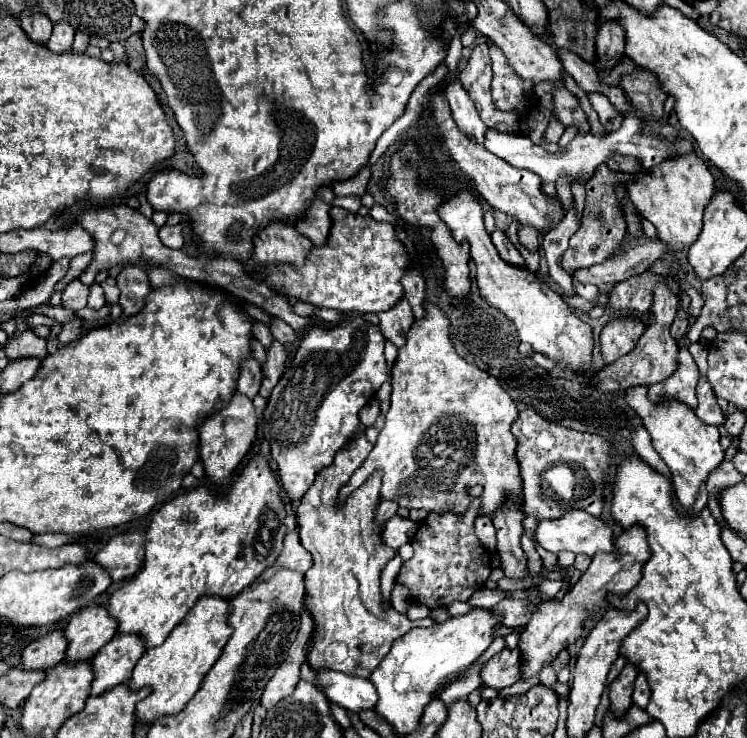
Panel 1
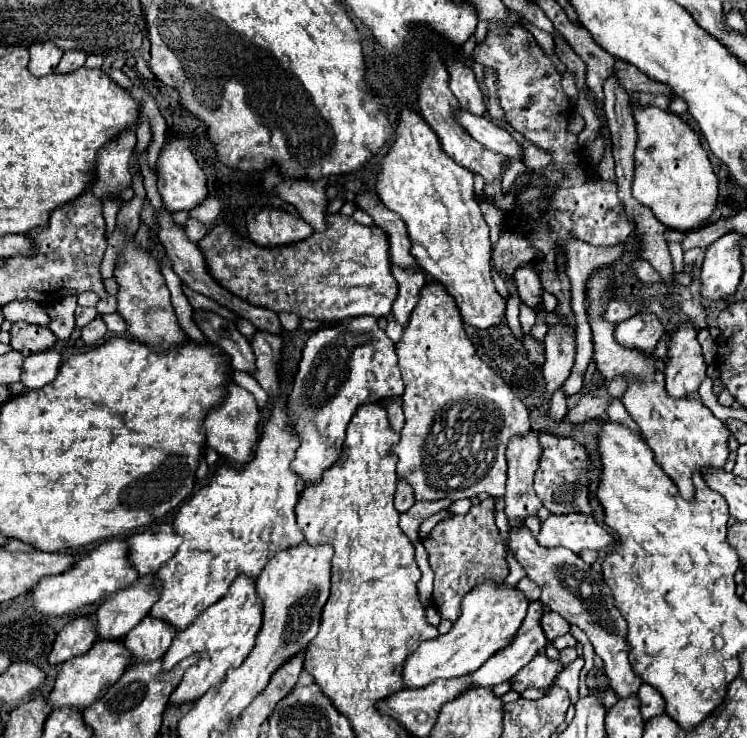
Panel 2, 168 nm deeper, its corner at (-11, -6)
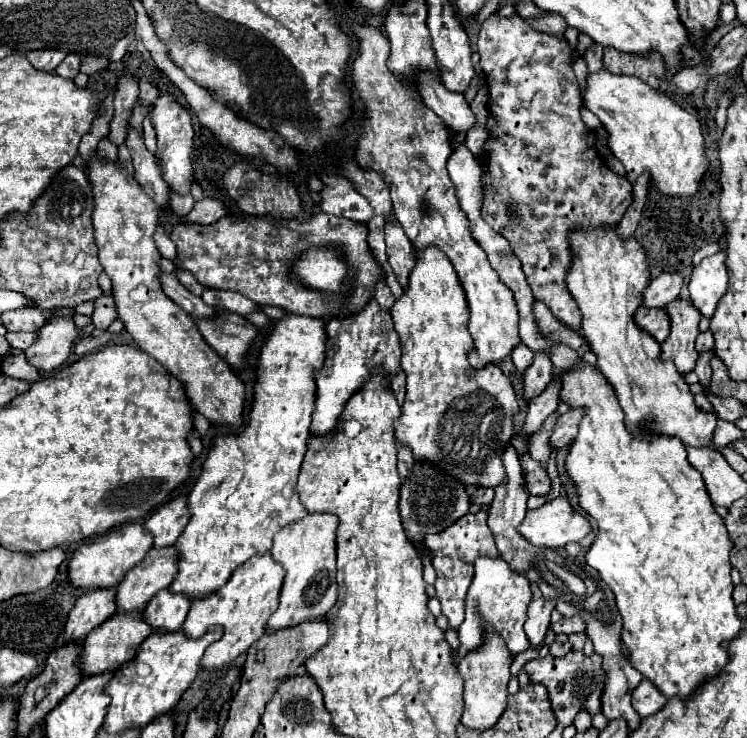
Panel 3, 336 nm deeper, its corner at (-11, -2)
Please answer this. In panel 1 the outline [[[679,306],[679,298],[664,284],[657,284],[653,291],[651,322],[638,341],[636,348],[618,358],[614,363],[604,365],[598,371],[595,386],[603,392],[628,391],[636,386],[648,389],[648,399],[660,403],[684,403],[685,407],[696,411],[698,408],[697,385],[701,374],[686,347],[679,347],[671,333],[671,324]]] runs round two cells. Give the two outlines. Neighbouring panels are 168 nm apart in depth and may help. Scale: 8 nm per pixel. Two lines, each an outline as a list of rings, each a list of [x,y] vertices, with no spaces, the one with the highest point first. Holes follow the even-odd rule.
[[[657,284],[653,291],[651,322],[638,341],[636,348],[618,358],[614,363],[604,365],[598,371],[595,386],[603,392],[628,391],[636,386],[649,387],[670,378],[678,370],[678,353],[680,347],[677,339],[671,333],[671,324],[679,306],[679,298],[664,284]]]
[[[680,347],[678,363],[677,372],[674,372],[670,378],[647,387],[648,399],[656,404],[684,403],[685,407],[696,411],[697,385],[701,375],[699,368],[686,347]]]

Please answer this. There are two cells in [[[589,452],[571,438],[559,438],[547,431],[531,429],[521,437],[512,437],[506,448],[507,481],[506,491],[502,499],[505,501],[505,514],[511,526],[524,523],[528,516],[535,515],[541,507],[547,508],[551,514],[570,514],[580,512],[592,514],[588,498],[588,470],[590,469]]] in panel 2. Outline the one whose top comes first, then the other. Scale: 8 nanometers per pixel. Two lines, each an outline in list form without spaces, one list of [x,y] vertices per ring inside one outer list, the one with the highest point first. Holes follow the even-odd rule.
[[[531,429],[521,437],[512,437],[506,448],[507,481],[506,491],[502,499],[505,501],[505,514],[511,526],[524,523],[528,516],[535,515],[543,507],[534,491],[534,475],[541,458],[542,447],[538,431]]]
[[[538,431],[542,447],[541,458],[534,475],[534,491],[543,507],[551,514],[570,514],[580,512],[592,514],[588,498],[589,452],[571,438],[559,438],[547,431]]]

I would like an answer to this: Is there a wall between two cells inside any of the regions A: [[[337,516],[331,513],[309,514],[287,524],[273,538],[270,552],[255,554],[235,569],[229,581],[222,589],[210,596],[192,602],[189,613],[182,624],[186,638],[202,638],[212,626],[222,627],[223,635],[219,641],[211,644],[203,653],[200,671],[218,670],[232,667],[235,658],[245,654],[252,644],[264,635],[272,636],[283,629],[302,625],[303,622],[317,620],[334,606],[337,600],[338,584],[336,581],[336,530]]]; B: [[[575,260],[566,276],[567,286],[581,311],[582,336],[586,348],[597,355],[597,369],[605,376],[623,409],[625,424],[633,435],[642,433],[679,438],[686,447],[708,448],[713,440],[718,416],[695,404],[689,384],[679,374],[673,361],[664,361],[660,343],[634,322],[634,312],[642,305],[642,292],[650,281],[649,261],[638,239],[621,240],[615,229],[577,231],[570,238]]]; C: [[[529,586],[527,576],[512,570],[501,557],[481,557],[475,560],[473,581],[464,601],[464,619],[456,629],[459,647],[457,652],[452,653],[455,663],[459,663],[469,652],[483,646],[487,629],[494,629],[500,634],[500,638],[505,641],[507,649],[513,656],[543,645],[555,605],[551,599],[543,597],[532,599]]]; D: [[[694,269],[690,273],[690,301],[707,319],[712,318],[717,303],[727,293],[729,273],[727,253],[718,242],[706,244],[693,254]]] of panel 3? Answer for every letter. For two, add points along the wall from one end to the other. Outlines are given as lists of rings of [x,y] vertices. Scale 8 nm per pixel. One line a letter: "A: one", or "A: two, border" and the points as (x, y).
A: two, border (270, 552), (270, 556), (282, 569), (283, 578), (276, 608), (264, 625), (264, 634)
B: one
C: two, border (532, 599), (528, 603), (527, 617), (523, 625), (530, 648)
D: two, border (722, 249), (705, 257), (695, 267)

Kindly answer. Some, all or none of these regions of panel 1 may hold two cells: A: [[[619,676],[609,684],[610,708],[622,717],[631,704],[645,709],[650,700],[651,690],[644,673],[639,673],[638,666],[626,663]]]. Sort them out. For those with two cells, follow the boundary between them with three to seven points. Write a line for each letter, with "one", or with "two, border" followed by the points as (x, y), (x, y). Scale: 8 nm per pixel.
A: two, border (638, 672), (631, 694), (631, 701), (633, 703)

